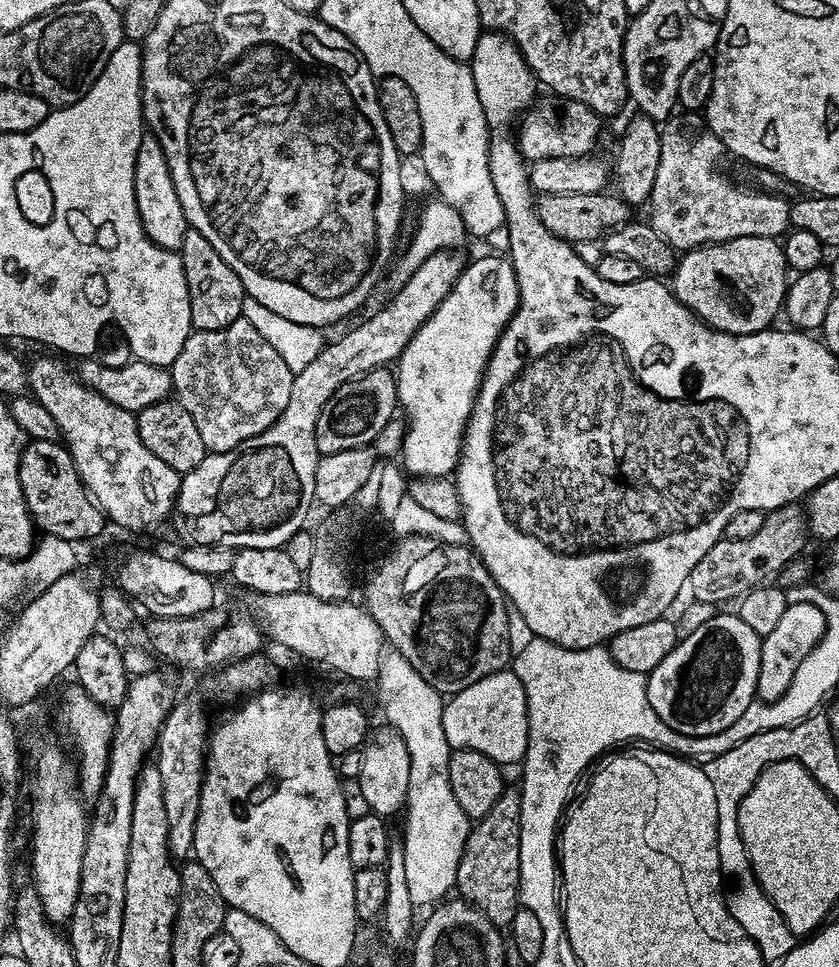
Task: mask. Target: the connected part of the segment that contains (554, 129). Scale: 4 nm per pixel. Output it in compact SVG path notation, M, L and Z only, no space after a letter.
M541 99L529 108L519 121L520 133L515 133L514 139L521 156L528 162L542 158L588 156L600 136L601 117L577 100L548 99L552 100Z

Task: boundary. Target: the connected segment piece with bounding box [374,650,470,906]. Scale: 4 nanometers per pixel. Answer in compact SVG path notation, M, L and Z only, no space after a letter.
M389 651L380 664L374 687L380 691L384 703L383 718L402 736L410 756L409 788L406 803L408 817L404 820L404 857L406 858L406 886L410 886L410 898L417 906L435 905L453 891L458 874L458 862L464 853L470 821L458 806L454 790L450 790L450 758L453 749L446 742L446 730L442 730L442 710L445 701L442 693L434 690L398 654Z

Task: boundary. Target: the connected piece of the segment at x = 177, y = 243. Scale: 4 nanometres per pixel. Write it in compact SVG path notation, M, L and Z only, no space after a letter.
M151 134L144 135L134 158L134 198L138 206L138 218L146 235L158 246L179 252L190 230L188 219L182 210L182 202L178 202L178 190L174 190L172 171L166 162L162 142L158 142L158 138Z

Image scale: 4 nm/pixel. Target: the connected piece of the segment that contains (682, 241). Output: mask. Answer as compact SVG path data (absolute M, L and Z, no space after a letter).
M684 112L669 116L663 121L660 141L662 158L658 158L658 175L654 177L650 225L672 249L702 248L705 244L721 244L734 238L780 238L789 231L790 204L785 197L755 186L747 188L744 184L735 184L726 173L720 172L726 149L724 143L708 129L703 115Z

